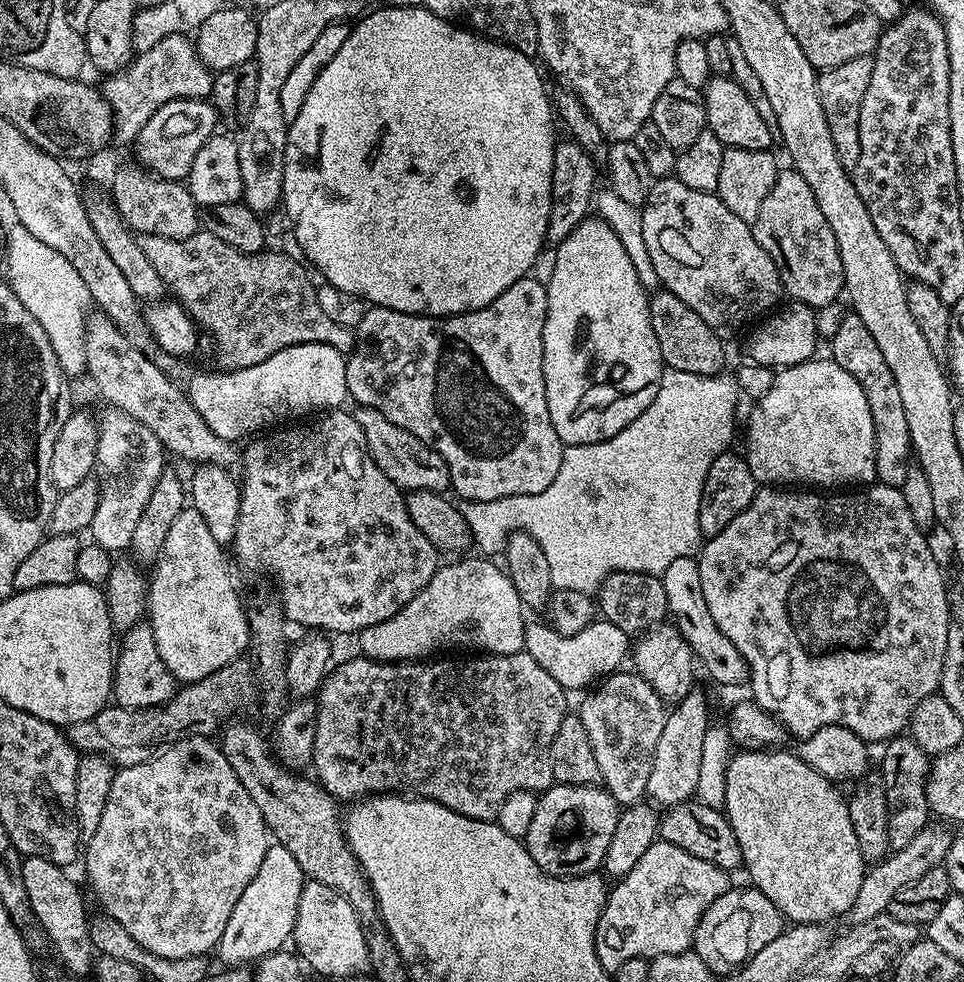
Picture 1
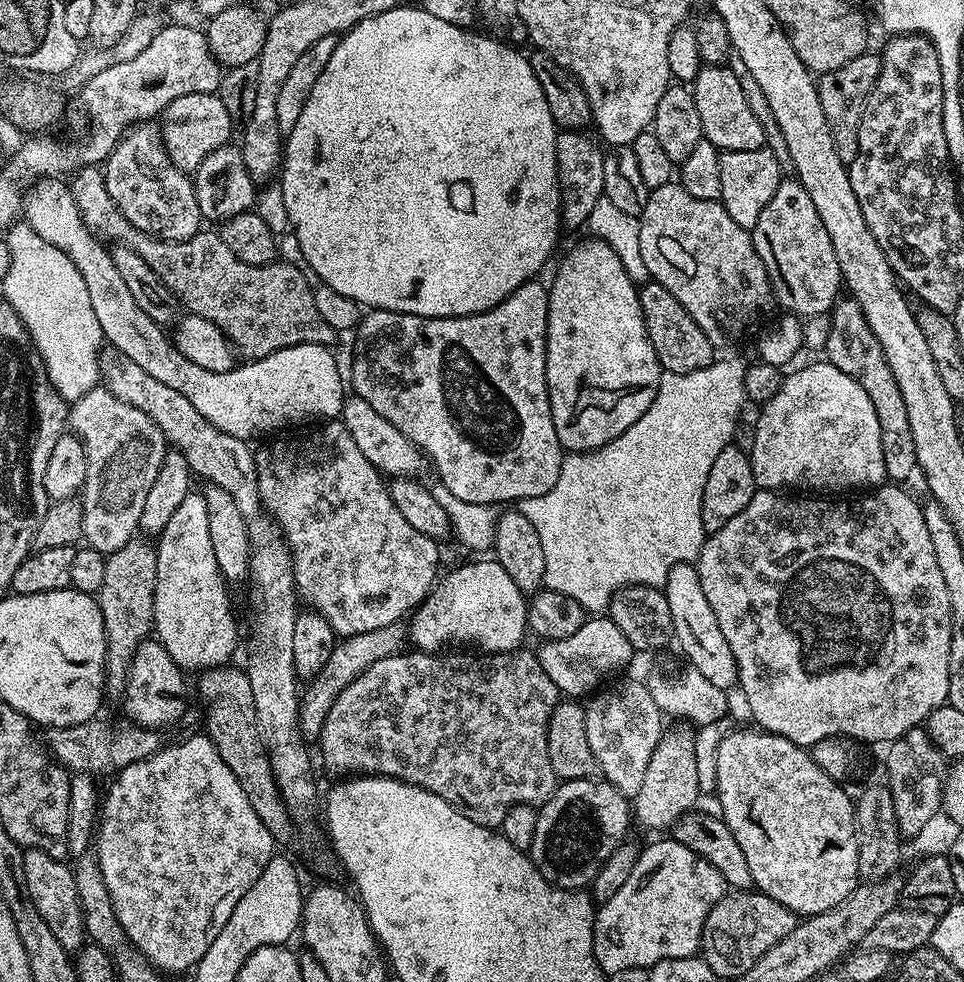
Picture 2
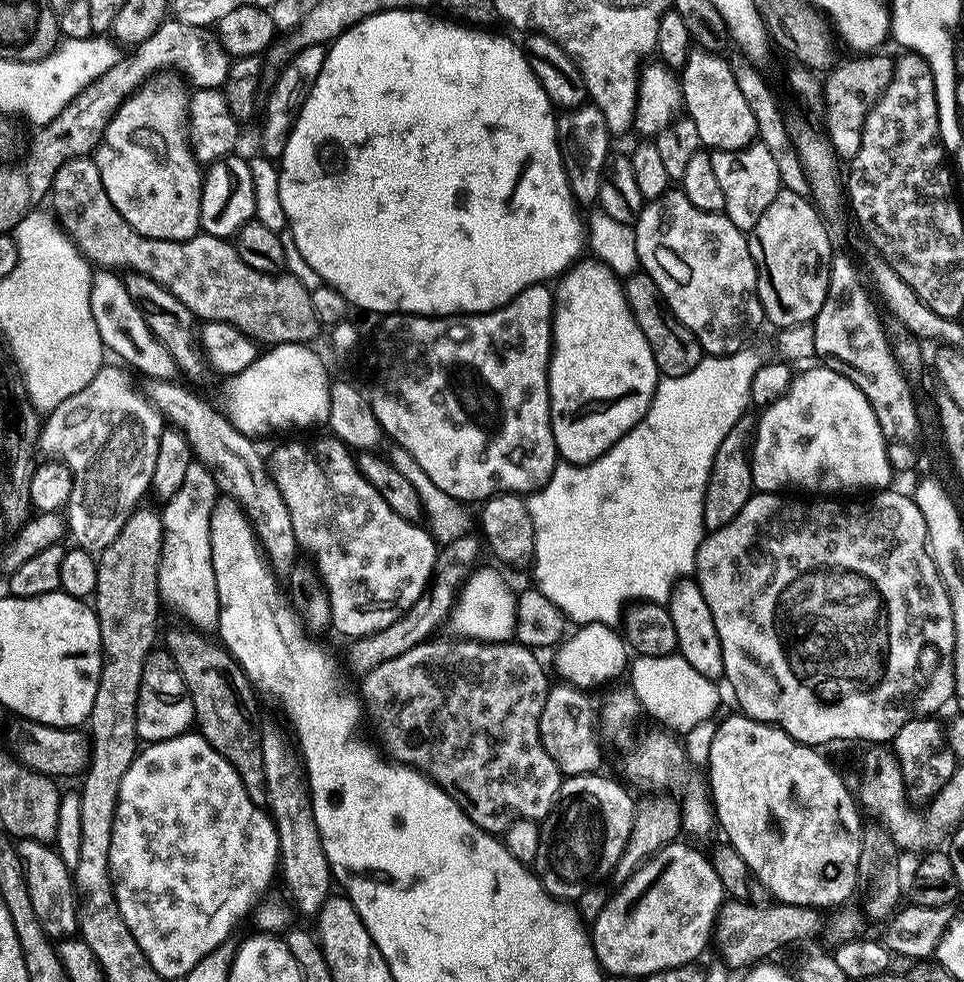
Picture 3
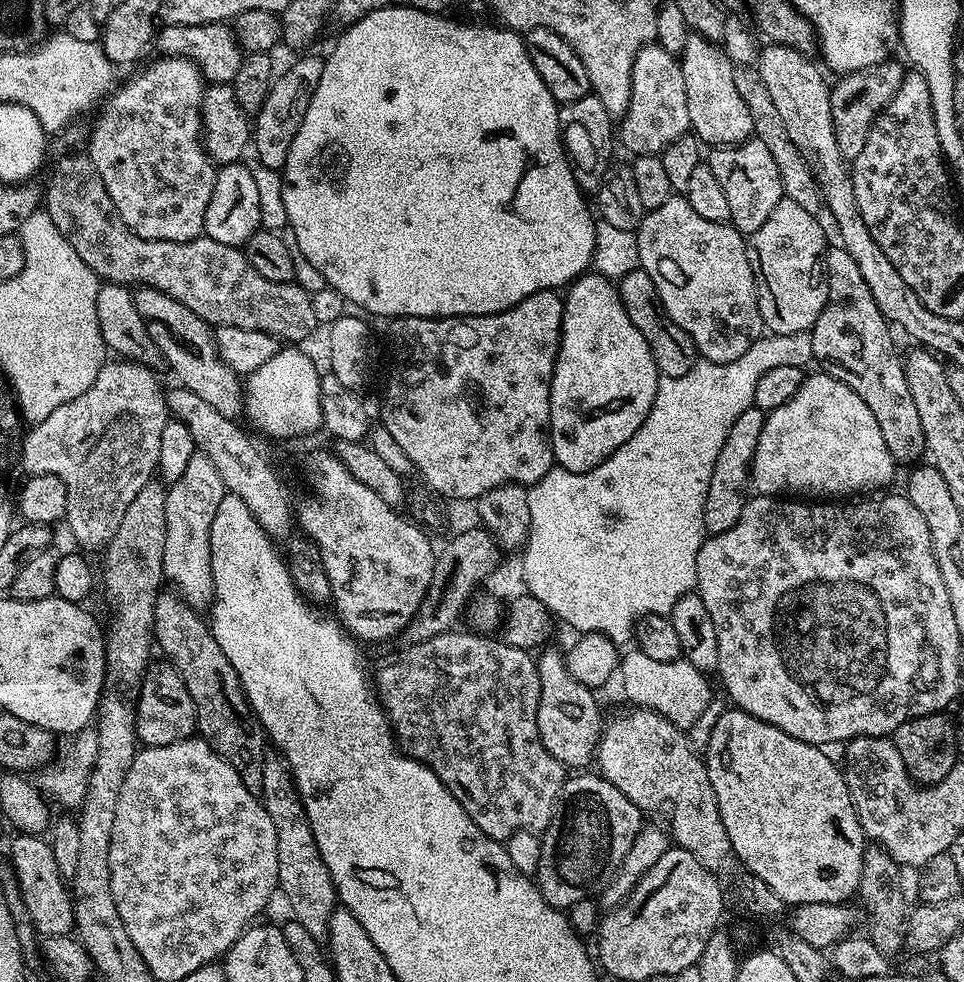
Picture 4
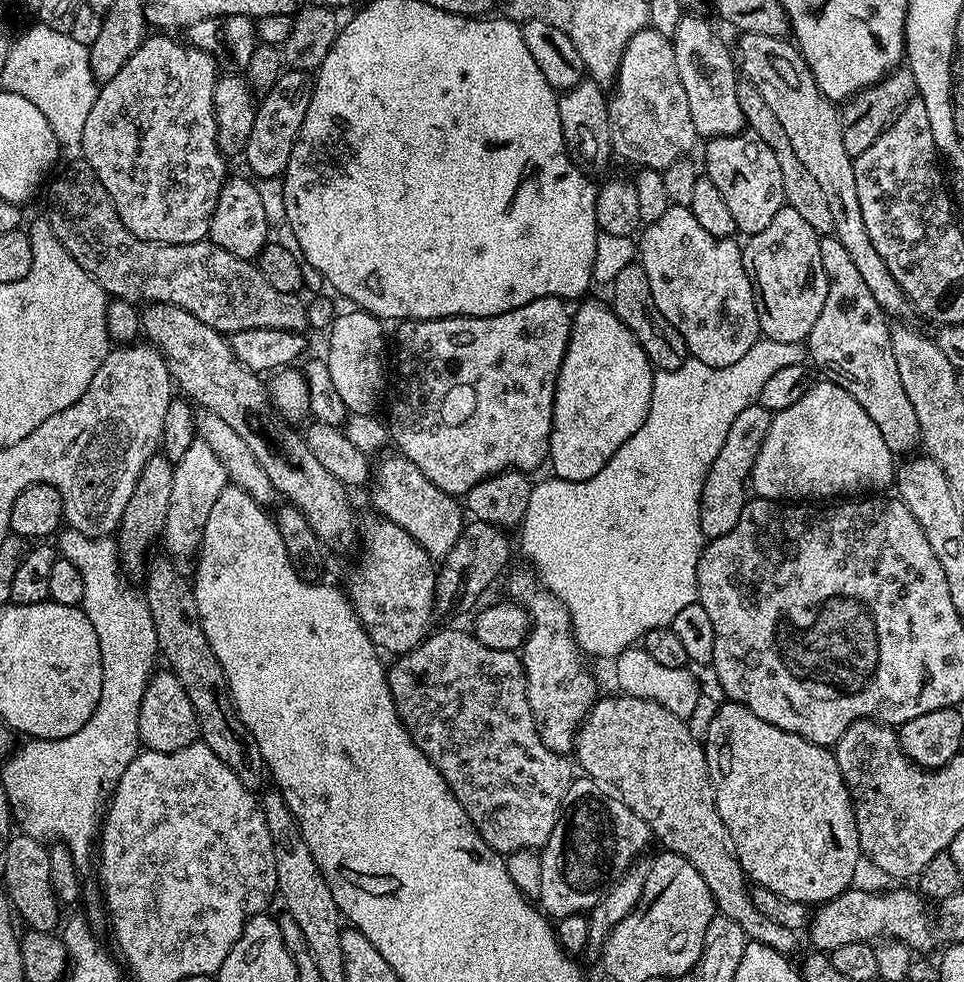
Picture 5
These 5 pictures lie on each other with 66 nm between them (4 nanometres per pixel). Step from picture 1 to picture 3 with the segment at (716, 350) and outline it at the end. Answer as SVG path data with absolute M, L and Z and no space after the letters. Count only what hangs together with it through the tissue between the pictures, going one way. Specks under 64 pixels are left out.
M643 274L629 276L623 281L623 286L630 310L646 342L650 342L650 350L654 354L654 362L658 366L661 377L690 374L690 370L694 370L694 366L698 366L702 358L702 349L700 343L696 341L695 334L668 309L664 295L660 293L658 286L650 277Z

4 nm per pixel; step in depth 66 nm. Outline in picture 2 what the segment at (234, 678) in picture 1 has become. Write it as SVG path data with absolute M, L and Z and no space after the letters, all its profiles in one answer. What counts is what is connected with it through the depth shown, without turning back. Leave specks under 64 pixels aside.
M93 718L78 726L47 729L46 748L54 757L55 763L63 766L69 773L108 772L130 766L139 760L153 756L165 747L161 733L154 728L143 728L140 724L123 722L124 724L107 724L101 718Z

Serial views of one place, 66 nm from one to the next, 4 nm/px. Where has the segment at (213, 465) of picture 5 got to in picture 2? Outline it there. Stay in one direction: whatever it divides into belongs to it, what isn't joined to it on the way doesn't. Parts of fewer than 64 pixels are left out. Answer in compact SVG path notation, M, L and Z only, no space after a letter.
M189 490L186 498L182 498L182 506L174 510L170 522L166 522L155 541L158 582L154 590L154 636L162 646L166 646L177 666L188 674L227 665L231 661L228 659L236 652L236 616L228 597L229 585L220 572L218 558L214 558L214 546L210 546L210 514L206 510L204 492L196 491Z

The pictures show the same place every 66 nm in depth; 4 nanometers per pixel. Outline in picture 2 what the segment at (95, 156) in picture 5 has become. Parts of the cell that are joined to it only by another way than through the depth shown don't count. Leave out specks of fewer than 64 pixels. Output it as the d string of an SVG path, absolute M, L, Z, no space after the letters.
M155 123L137 124L125 132L116 144L116 149L108 155L102 165L104 185L114 202L117 212L140 232L156 236L159 240L188 240L202 228L202 217L198 210L196 185L193 177L178 166L174 166L164 148L164 138Z

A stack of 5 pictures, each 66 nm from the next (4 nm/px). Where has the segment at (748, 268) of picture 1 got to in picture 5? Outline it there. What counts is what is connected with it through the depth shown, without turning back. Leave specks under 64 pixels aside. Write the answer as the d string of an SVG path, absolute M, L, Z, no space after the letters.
M673 204L638 236L638 262L646 270L658 310L682 334L689 357L715 368L738 362L762 336L756 289L744 265L741 245L736 242L710 234L683 204Z

